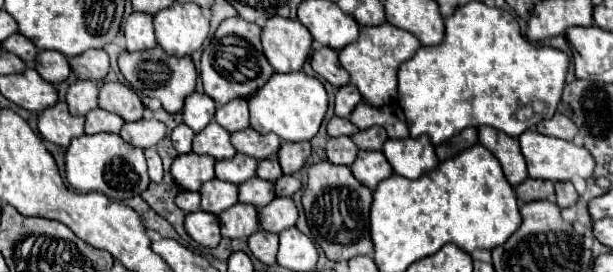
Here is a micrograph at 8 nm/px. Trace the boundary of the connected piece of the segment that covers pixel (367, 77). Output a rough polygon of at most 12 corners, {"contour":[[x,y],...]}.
{"contour":[[389,23],[363,27],[339,61],[363,101],[397,99],[399,65],[421,43]]}

